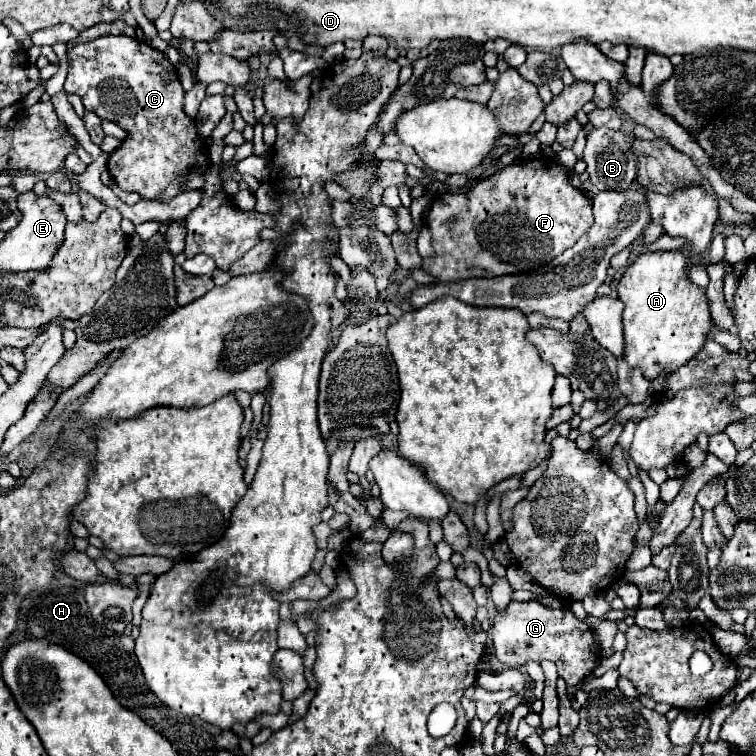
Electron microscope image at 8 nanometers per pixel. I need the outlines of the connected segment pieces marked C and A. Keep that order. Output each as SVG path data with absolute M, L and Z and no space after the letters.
M99 36L91 42L79 42L67 52L69 74L65 80L65 92L77 94L85 110L97 114L97 106L101 108L101 118L113 120L123 130L131 134L111 156L107 162L109 174L121 190L133 190L145 200L155 200L159 192L163 192L175 178L189 178L193 172L203 172L209 168L209 154L205 142L197 136L195 122L183 112L183 88L177 78L175 66L167 60L167 56L143 40L129 36Z
M681 250L671 252L645 252L635 258L623 272L619 282L619 298L625 302L625 362L641 368L647 380L657 378L663 370L675 372L687 364L707 340L713 324L709 302L703 288L697 288L685 276L689 258Z

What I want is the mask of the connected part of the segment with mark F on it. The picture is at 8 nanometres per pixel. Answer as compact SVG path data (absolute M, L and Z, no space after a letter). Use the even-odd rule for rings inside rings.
M537 156L519 164L503 166L467 194L443 194L433 200L427 214L427 226L431 230L435 256L423 260L423 270L441 282L531 272L571 248L591 228L591 208L591 200L567 182L567 170L561 168L557 160L553 162Z

